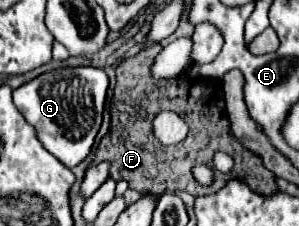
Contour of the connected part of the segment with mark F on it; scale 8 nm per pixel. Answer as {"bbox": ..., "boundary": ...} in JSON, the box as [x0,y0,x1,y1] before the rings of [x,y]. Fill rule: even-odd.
{"bbox":[90,44,276,196],"boundary":[[[152,44],[146,50],[142,50],[138,56],[126,58],[116,68],[116,88],[110,102],[112,110],[112,130],[102,138],[100,146],[96,148],[96,154],[90,162],[90,166],[96,166],[100,162],[110,162],[110,178],[120,182],[126,180],[128,186],[140,194],[152,192],[156,196],[164,192],[176,192],[182,190],[192,196],[212,194],[220,190],[230,178],[244,180],[250,184],[252,190],[260,194],[272,194],[276,192],[274,174],[266,170],[258,156],[248,152],[234,136],[228,134],[228,118],[226,118],[226,106],[224,106],[224,92],[222,84],[216,80],[200,80],[200,90],[194,84],[172,80],[172,82],[158,82],[150,76],[150,64],[154,62],[154,56],[160,52],[160,44]],[[162,110],[174,110],[186,124],[188,124],[188,136],[180,144],[164,146],[158,142],[158,138],[152,132],[152,120]],[[218,150],[228,152],[234,158],[234,168],[228,176],[222,172],[216,172],[212,166],[212,156]],[[194,164],[206,164],[214,172],[214,180],[210,186],[198,184],[192,176]]]}

